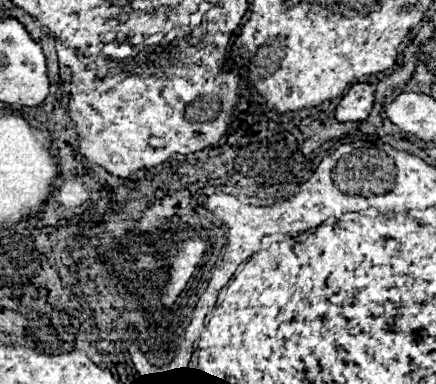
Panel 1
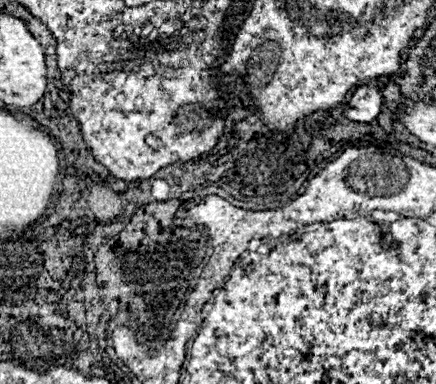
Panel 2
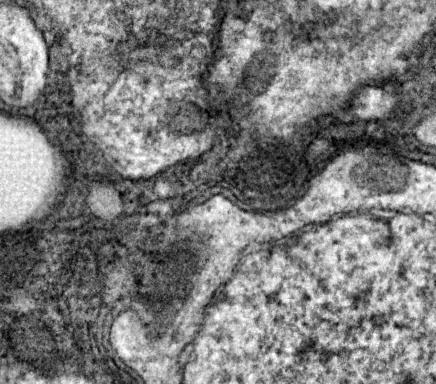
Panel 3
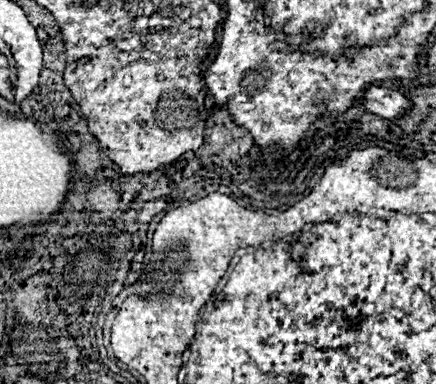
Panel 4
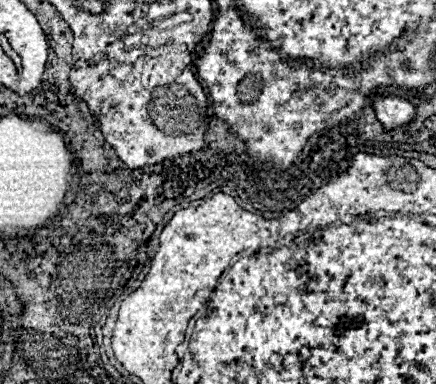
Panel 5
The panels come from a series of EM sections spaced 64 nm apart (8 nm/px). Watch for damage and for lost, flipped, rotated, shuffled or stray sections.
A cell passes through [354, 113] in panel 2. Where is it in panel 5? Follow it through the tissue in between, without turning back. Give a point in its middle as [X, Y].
[392, 112]

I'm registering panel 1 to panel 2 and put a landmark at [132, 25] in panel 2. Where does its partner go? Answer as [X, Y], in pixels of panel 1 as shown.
[134, 21]

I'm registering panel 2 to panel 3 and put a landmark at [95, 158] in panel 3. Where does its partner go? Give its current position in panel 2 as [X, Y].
[96, 157]

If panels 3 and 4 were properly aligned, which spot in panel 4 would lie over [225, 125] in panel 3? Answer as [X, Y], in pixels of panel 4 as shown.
[223, 122]

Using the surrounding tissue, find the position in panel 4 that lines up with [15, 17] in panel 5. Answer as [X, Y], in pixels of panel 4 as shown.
[8, 15]

